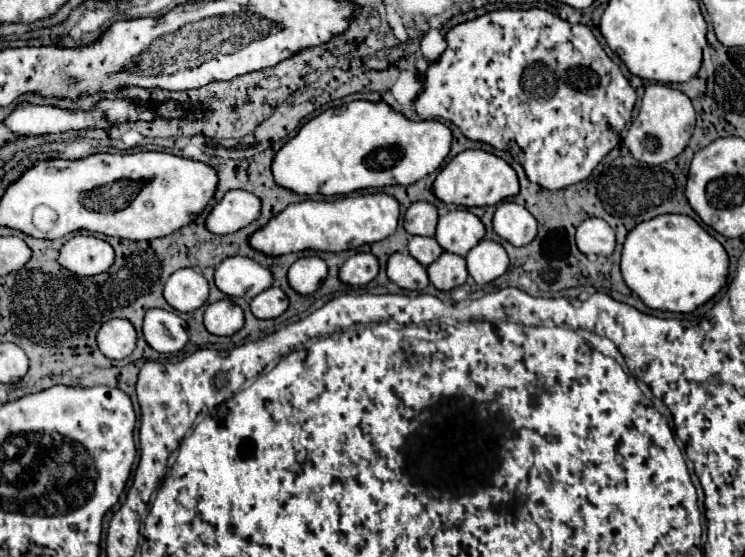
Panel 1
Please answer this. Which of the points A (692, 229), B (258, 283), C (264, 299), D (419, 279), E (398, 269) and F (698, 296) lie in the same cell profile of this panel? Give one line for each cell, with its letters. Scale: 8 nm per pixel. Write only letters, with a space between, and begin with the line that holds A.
A F
B
C
D E

